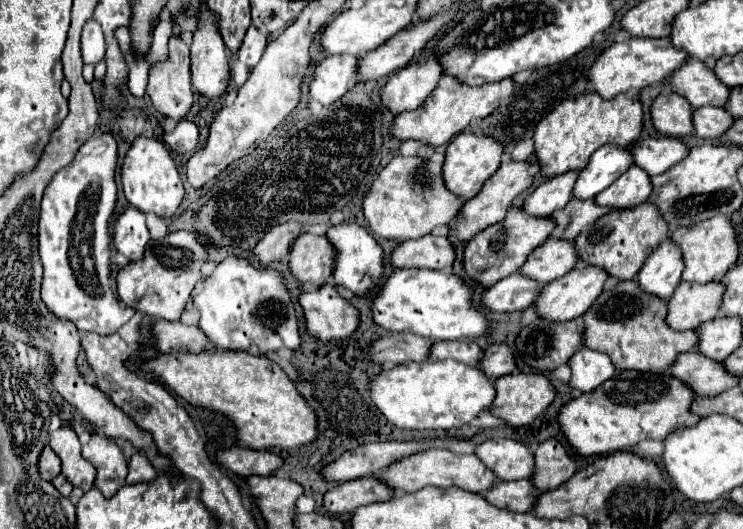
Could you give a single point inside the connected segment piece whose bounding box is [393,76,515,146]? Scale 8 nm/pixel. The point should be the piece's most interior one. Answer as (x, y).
(454, 104)

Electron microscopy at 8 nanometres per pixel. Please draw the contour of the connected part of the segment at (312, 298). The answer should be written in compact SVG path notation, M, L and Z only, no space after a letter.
M333 284L301 294L299 304L305 310L307 332L319 340L349 338L359 326L359 310L347 302Z

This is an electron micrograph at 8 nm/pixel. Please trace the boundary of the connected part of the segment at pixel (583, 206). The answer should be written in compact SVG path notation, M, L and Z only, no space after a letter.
M571 198L571 202L563 210L551 214L551 218L557 224L557 228L553 230L553 236L561 240L575 240L587 226L597 222L609 210L611 210L609 206L605 208L605 206L595 204L593 198L589 200Z

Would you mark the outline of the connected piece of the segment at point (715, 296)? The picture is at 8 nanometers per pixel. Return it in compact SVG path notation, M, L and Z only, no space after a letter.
M681 282L669 298L667 324L675 330L693 330L717 318L725 286L721 282Z

